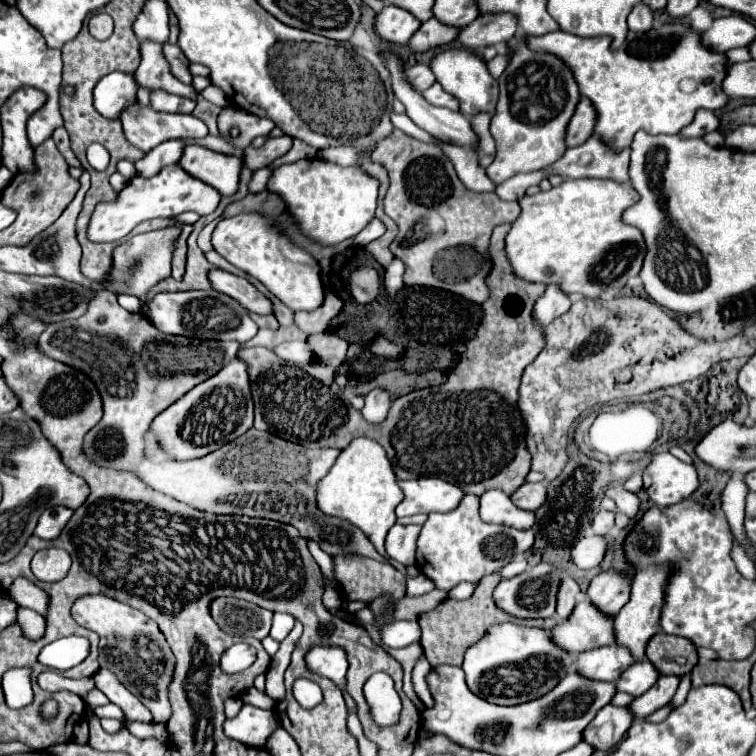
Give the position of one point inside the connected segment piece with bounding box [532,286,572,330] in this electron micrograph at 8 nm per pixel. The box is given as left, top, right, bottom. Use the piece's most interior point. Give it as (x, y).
(553, 303)

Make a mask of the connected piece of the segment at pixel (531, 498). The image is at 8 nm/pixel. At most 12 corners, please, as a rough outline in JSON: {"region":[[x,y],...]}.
{"region":[[522,484],[510,500],[536,510],[546,500],[546,484]]}

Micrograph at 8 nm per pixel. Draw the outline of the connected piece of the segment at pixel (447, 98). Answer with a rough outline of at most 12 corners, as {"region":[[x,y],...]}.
{"region":[[434,82],[422,94],[432,106],[458,110],[458,100]]}

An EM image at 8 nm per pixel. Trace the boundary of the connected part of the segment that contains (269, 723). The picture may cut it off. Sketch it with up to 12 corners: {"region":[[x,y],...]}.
{"region":[[244,704],[224,722],[224,734],[262,748],[280,720],[272,710]]}

